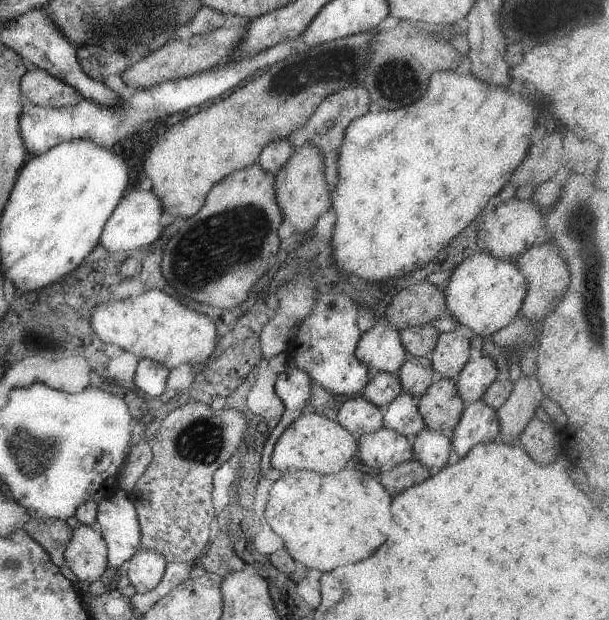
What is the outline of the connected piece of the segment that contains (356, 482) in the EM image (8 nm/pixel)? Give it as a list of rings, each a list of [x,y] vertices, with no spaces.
[[[342,469],[335,473],[315,473],[295,470],[280,475],[269,490],[265,507],[257,514],[283,540],[283,547],[294,562],[300,562],[307,570],[332,570],[342,564],[364,560],[386,540],[386,530],[392,524],[390,516],[391,494],[380,486],[374,473],[355,469]]]

